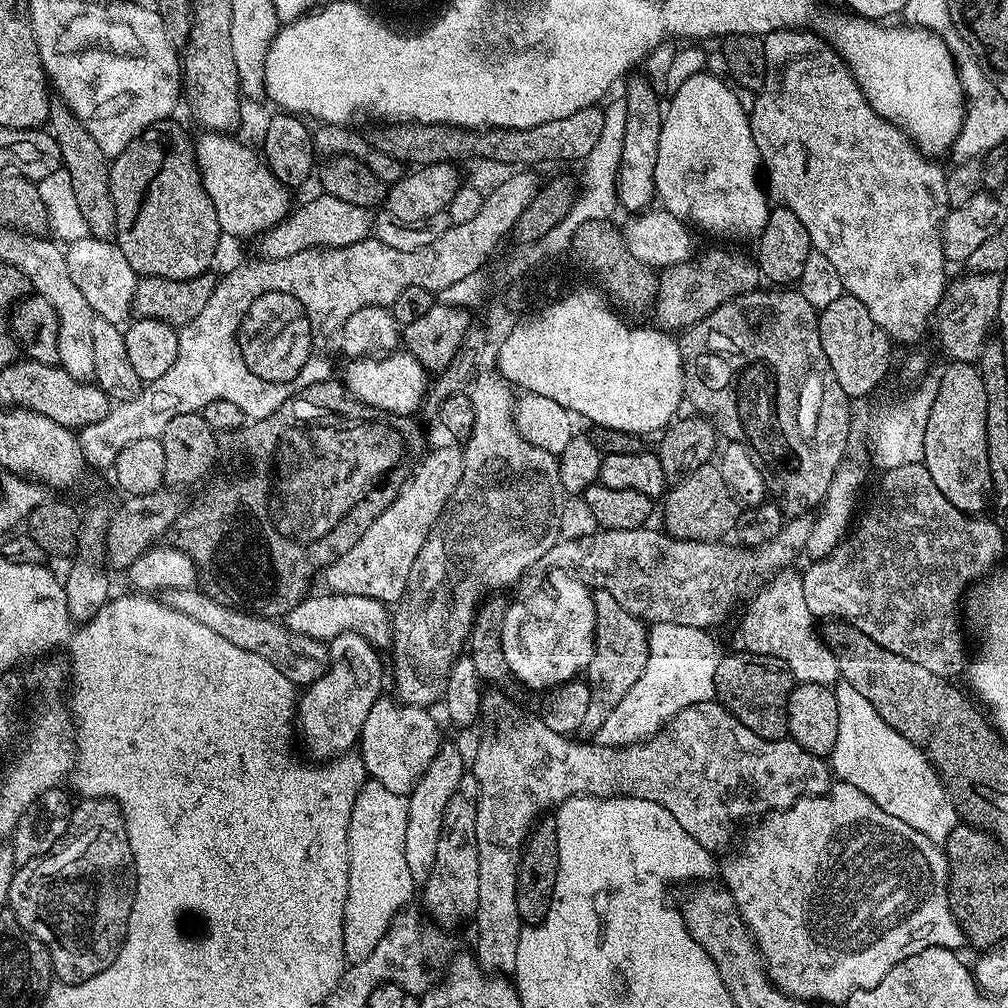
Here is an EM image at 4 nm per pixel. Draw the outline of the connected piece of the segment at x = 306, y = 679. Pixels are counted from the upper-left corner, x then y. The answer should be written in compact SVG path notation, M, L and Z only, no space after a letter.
M197 587L172 588L163 593L162 599L174 610L186 614L186 618L194 618L194 622L202 622L202 626L214 630L214 634L226 638L226 642L234 642L234 646L242 646L242 650L266 658L294 685L310 685L328 669L329 649L321 641L286 627L260 626L260 615L216 602Z

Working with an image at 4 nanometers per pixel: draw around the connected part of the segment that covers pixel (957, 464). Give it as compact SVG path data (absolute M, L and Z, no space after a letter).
M953 360L945 365L944 373L938 376L938 394L926 422L922 462L950 506L969 514L980 514L987 504L989 507L992 482L990 462L986 458L986 390L975 363Z

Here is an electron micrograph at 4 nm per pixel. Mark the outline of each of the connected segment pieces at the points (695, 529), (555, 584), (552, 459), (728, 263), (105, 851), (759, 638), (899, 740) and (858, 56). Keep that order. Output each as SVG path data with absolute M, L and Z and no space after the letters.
M709 462L698 466L675 485L676 488L663 497L664 524L668 535L678 540L703 540L716 542L724 535L731 533L736 527L742 508L735 496L726 486L726 478L722 478L719 467Z
M549 567L547 571L541 576L533 575L519 589L521 592L517 594L516 601L513 599L508 605L502 626L502 650L506 650L509 673L517 676L526 687L539 690L557 688L568 680L577 679L587 669L596 645L593 589L569 572L554 567Z
M499 374L484 375L477 375L470 388L474 426L462 448L462 482L458 482L451 503L434 522L422 550L418 550L408 590L390 620L390 649L396 659L395 695L401 704L428 708L443 697L450 670L465 651L476 610L486 594L504 590L500 588L511 584L519 585L562 536L560 527L564 524L566 493L560 485L560 461L553 453L542 450L542 446L534 446L522 438L517 430L513 385Z
M716 248L713 252L704 252L699 256L700 253L684 264L675 264L659 273L654 309L655 323L661 329L692 328L726 301L743 296L745 292L757 291L759 284L756 283L761 283L760 266L751 255L739 256L736 252L723 252Z
M81 799L79 803L72 814L67 843L40 860L21 864L15 869L7 905L15 920L47 946L55 979L62 984L81 984L94 978L106 970L114 958L118 958L128 933L130 910L136 897L130 838L119 806L115 801L106 799Z
M796 570L777 572L764 587L751 597L748 609L740 620L743 651L759 656L773 656L801 684L835 685L841 679L835 656L818 635L818 624L806 606L802 594L802 575Z
M843 682L837 683L834 688L838 698L838 742L834 742L834 750L830 754L830 768L837 781L854 786L874 802L874 806L880 806L886 810L886 814L906 822L906 826L914 826L926 838L930 838L940 846L947 841L950 830L954 830L958 823L956 807L948 797L948 791L940 781L936 768L928 760L924 749L914 746L910 738L902 738L894 726L882 722L882 714L858 694L858 690Z
M828 12L814 17L811 27L848 65L866 102L879 116L898 125L925 156L945 155L960 132L966 101L956 62L942 37L925 28L884 28L888 26L875 20L847 15Z

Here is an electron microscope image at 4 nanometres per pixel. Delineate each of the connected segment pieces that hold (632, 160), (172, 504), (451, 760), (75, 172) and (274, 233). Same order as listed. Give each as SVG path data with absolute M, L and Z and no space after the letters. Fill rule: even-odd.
M635 76L627 81L628 93L624 96L624 130L621 135L620 171L616 181L616 191L621 209L644 210L653 203L651 200L656 196L654 166L658 162L662 100L660 104L651 82L646 77Z
M161 490L129 496L124 505L111 513L108 524L108 535L104 537L104 555L109 569L127 570L132 563L149 548L159 545L167 537L175 520L186 509L185 502L180 501L181 493L176 490ZM112 567L112 568L111 568Z
M448 742L441 743L434 762L426 766L422 778L408 796L408 821L406 822L406 866L410 866L413 881L423 882L434 870L434 858L438 858L438 838L444 832L444 815L452 795L460 788L460 780L466 774L466 756Z
M56 98L49 103L48 124L58 142L62 166L70 174L70 186L74 186L74 195L78 198L89 236L95 236L97 240L112 240L116 234L116 211L110 194L109 157L105 156L102 146L94 142L92 135L80 125L63 100Z
M325 192L318 194L259 237L263 259L281 260L308 248L345 248L371 237L376 215L373 209L354 206Z

